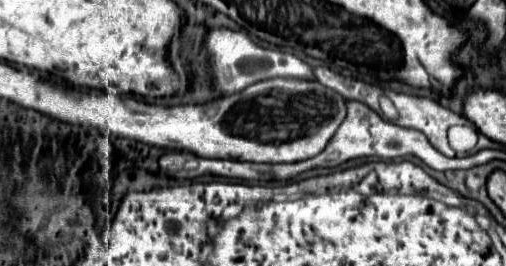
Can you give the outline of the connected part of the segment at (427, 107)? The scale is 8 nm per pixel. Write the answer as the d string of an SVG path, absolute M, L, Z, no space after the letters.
M384 91L384 95L390 97L396 105L402 127L412 127L424 133L434 149L438 149L446 157L456 157L452 147L448 145L446 133L450 125L464 125L464 117L452 113L450 109L438 105L432 99L398 95L394 91Z

